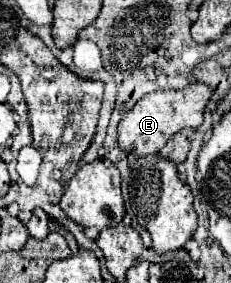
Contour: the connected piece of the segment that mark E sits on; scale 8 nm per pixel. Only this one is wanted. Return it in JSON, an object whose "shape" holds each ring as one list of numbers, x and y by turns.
{"shape":[[192,82,180,90,156,90,146,94,136,102,136,106,130,112,126,112,118,126,120,148,134,156,158,152,170,140,170,136,174,136,182,128,198,128,202,124,206,104,212,98,212,94,214,88,202,82]]}

